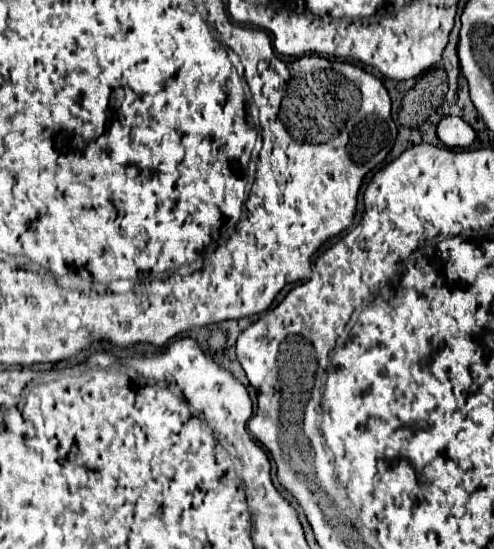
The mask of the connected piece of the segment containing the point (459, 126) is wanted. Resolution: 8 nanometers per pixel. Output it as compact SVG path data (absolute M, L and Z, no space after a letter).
M447 116L439 122L437 136L447 148L469 148L477 134L461 116Z

